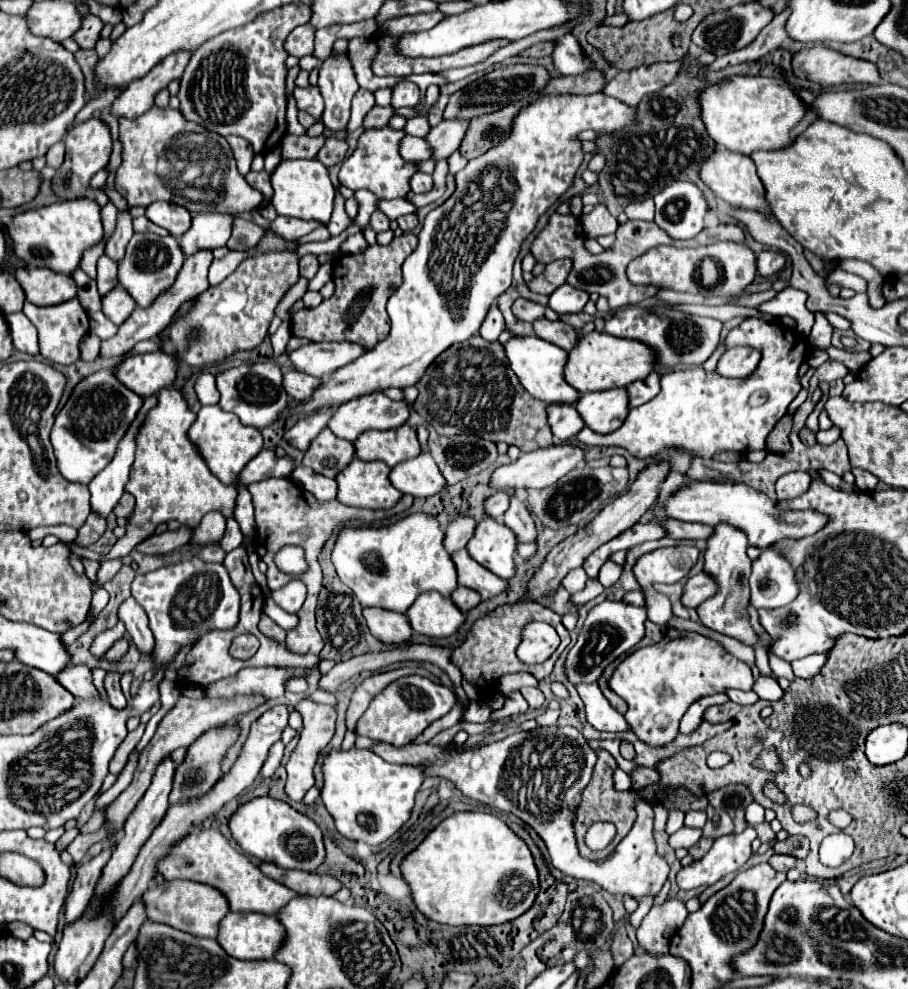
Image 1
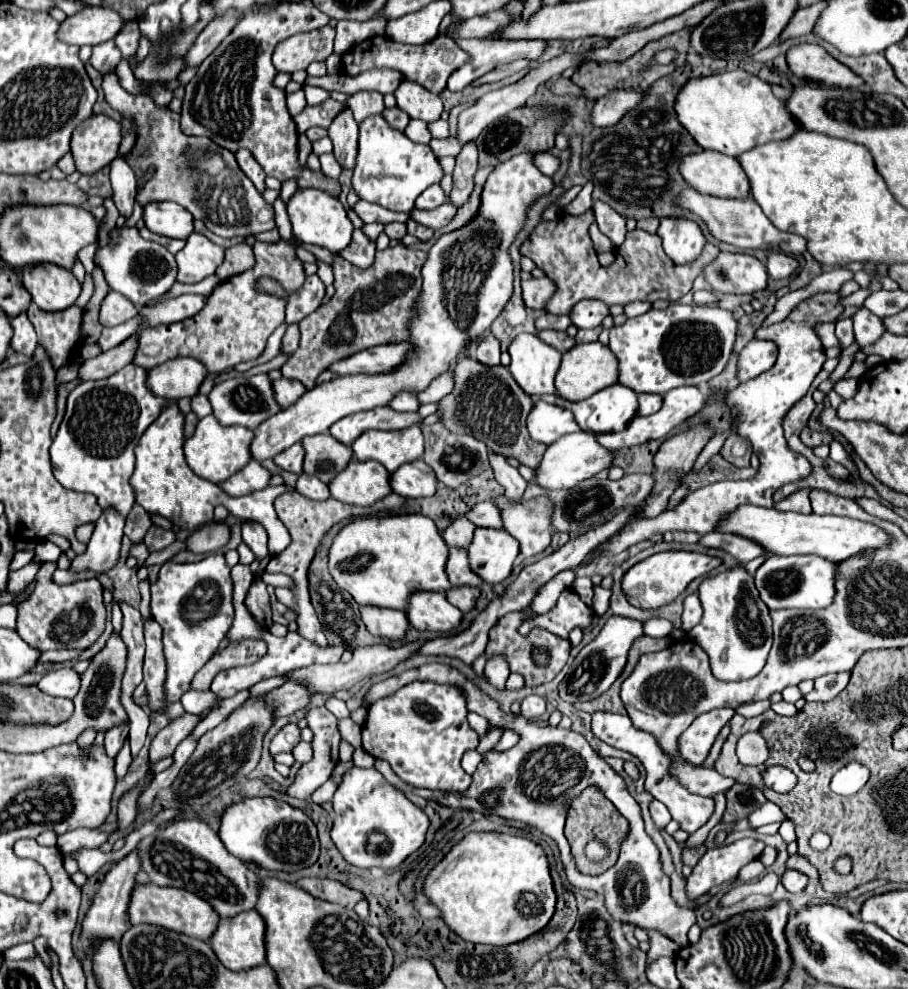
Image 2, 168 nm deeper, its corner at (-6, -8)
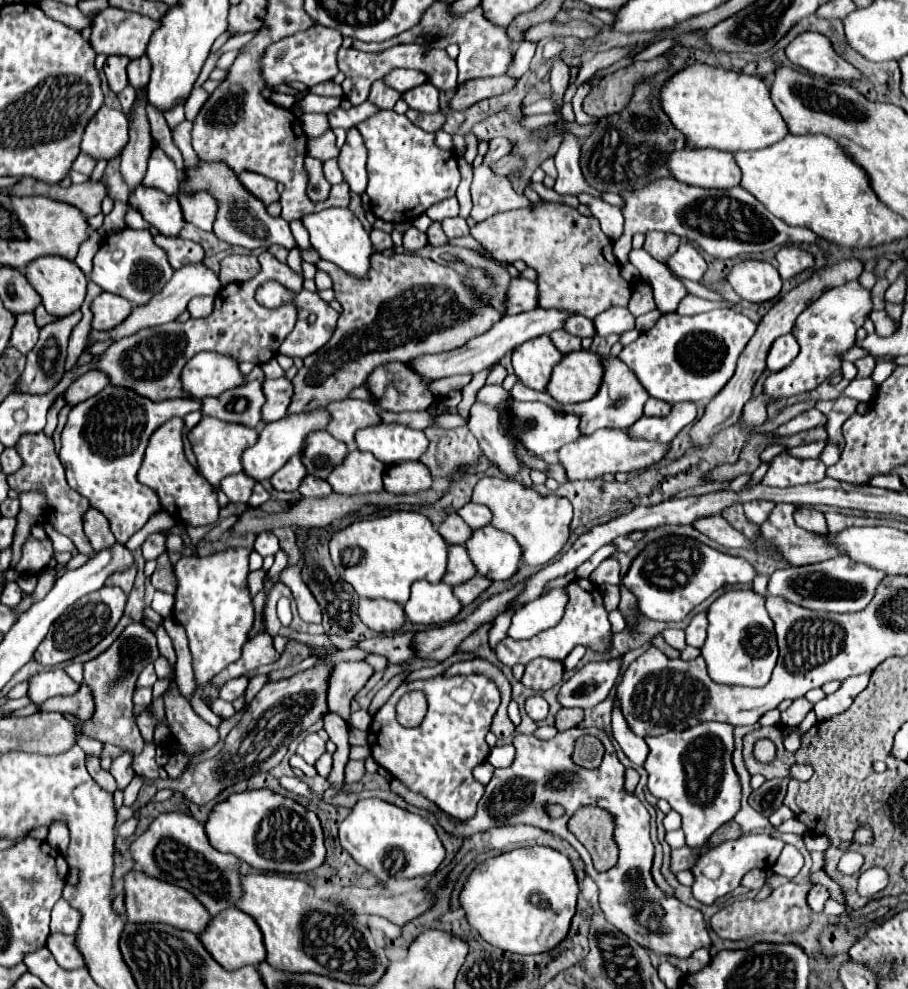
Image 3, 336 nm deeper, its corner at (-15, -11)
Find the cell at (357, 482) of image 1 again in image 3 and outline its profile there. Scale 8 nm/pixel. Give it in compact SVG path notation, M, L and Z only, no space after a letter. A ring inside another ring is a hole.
M350 451L340 465L328 475L328 483L336 493L342 495L364 495L382 491L382 473L384 463L380 463L372 453L364 451Z

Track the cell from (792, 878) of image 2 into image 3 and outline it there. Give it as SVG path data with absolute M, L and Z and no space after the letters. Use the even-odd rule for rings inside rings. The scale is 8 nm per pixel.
M814 885L812 889L810 889L810 893L808 893L808 905L812 907L812 911L816 911L816 913L820 913L822 909L824 909L824 903L830 899L830 893L828 893L828 889L826 887L822 887L822 885Z

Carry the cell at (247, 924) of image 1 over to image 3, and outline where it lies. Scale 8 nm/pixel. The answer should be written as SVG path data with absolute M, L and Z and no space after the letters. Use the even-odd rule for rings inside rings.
M228 907L222 913L214 915L206 925L204 933L198 935L198 939L204 945L204 949L214 957L214 961L218 961L228 971L240 969L244 965L256 967L260 965L260 961L264 961L264 943L260 937L260 929L256 929L256 923L236 907Z

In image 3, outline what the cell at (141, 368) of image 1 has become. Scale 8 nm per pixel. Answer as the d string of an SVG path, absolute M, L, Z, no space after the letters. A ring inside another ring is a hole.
M216 351L198 353L182 371L184 391L194 399L202 399L208 395L216 397L228 389L240 387L242 383L244 373L240 373L238 361Z

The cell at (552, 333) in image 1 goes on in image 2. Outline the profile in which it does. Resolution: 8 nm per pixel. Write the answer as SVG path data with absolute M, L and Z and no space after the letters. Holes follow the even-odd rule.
M545 330L537 334L545 344L557 348L559 352L567 352L575 346L575 340L571 336L567 336L567 332L555 332L555 330Z

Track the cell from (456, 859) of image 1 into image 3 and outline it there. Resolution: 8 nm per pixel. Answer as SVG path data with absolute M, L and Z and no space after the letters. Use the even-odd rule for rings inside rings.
M524 847L486 859L468 877L460 893L468 923L492 947L532 955L558 947L570 931L576 913L578 881L566 855L550 847Z

